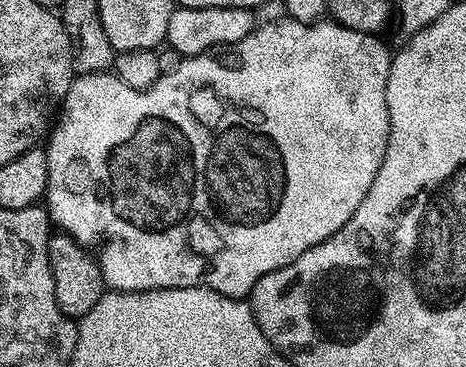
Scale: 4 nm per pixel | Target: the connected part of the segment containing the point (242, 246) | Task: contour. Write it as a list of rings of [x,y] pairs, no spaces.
[[[287,16],[281,17],[281,19],[281,22],[268,22],[265,26],[264,23],[257,25],[256,29],[250,31],[245,38],[238,40],[232,46],[221,49],[219,52],[181,57],[179,59],[180,63],[173,70],[165,69],[161,73],[160,79],[149,90],[126,88],[126,84],[122,84],[120,78],[108,72],[81,74],[73,77],[70,88],[64,97],[64,105],[46,138],[46,153],[48,156],[46,209],[49,219],[55,225],[57,222],[60,225],[57,227],[63,233],[71,235],[73,240],[80,243],[81,246],[96,248],[96,245],[100,242],[98,261],[105,287],[116,292],[139,292],[141,290],[177,290],[178,288],[190,288],[191,286],[205,286],[227,298],[247,299],[252,293],[254,284],[258,284],[258,280],[262,280],[262,276],[266,276],[278,268],[286,268],[286,264],[294,264],[294,260],[298,260],[298,256],[302,256],[302,252],[310,252],[310,248],[314,248],[314,244],[322,244],[322,240],[334,236],[334,232],[338,232],[338,228],[342,228],[342,224],[346,224],[346,220],[350,220],[350,216],[354,216],[358,204],[362,204],[362,196],[366,196],[366,192],[370,192],[370,184],[374,184],[374,176],[378,176],[378,168],[382,168],[382,160],[386,156],[386,144],[390,132],[390,120],[386,108],[386,80],[390,76],[390,64],[392,63],[390,50],[384,47],[384,42],[380,39],[380,36],[351,30],[341,26],[335,20],[321,20],[310,24],[302,24]]]

